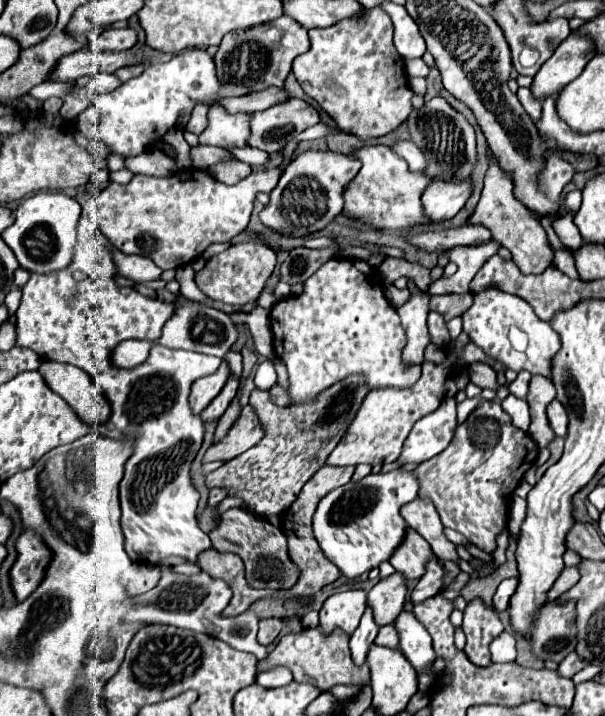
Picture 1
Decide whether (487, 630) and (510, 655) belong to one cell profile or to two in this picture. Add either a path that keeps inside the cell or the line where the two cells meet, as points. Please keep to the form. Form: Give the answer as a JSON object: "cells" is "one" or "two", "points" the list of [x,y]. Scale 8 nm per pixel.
{"cells":"two","points":[[493,664],[491,660],[490,645],[492,644],[492,641],[494,641],[494,639],[497,639],[505,631]]}

